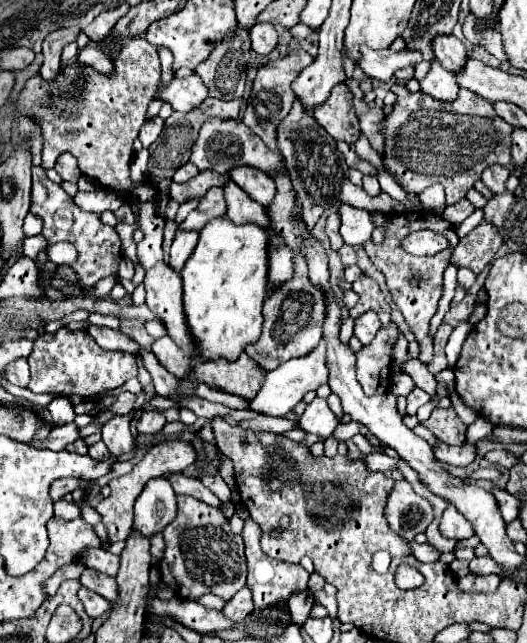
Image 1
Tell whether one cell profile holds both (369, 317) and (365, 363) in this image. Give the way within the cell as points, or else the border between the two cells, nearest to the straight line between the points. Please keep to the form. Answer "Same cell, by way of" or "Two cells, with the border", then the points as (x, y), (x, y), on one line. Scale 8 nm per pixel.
Two cells, with the border (363, 346), (368, 346), (368, 344), (371, 344), (372, 340), (374, 340), (374, 338), (376, 337), (376, 334), (380, 331), (380, 328), (384, 326)

